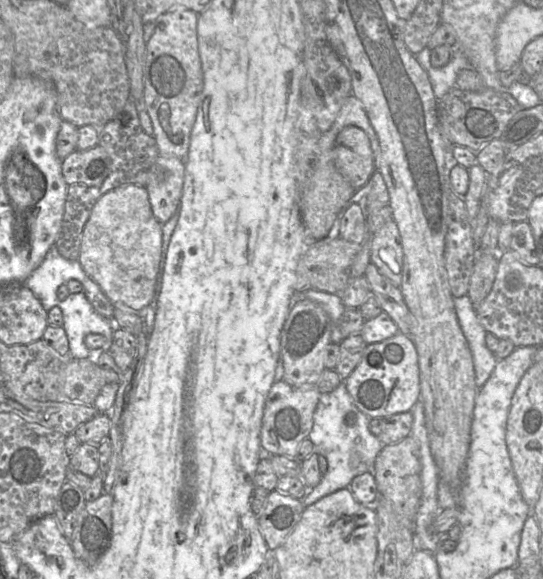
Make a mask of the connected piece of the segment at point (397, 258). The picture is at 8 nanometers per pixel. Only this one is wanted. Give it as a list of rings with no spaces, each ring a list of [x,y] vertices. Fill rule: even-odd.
[[[390,219],[377,232],[371,234],[371,262],[400,288],[403,272],[403,249],[398,227]]]

